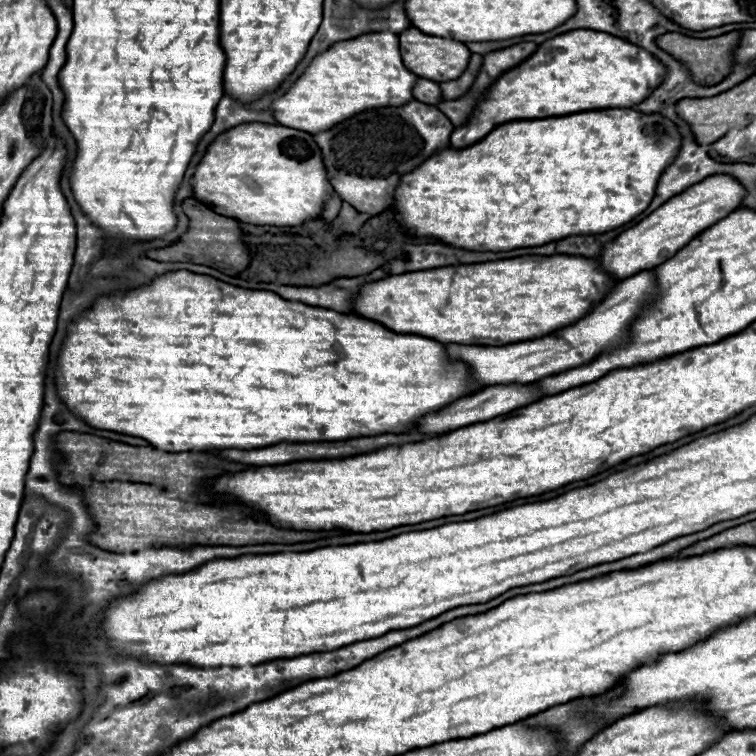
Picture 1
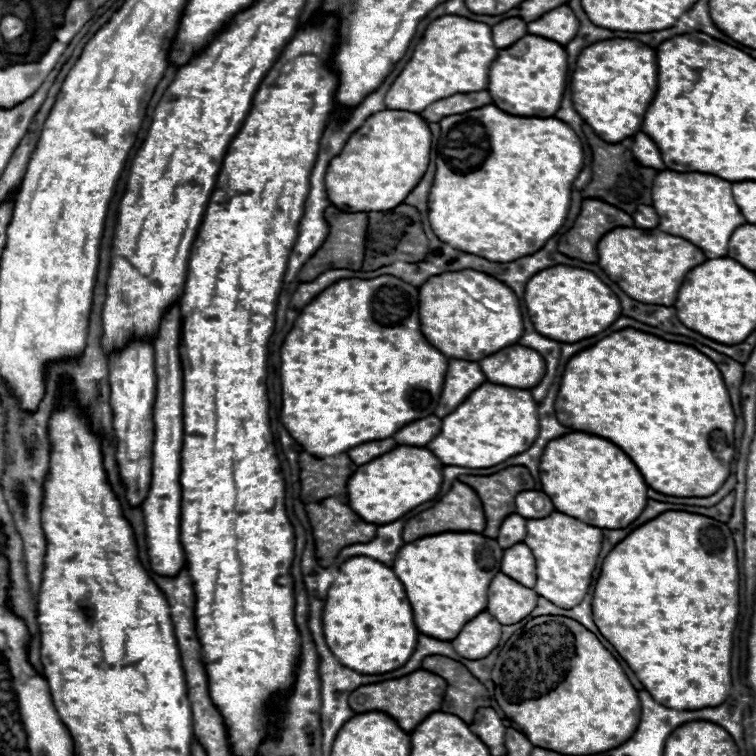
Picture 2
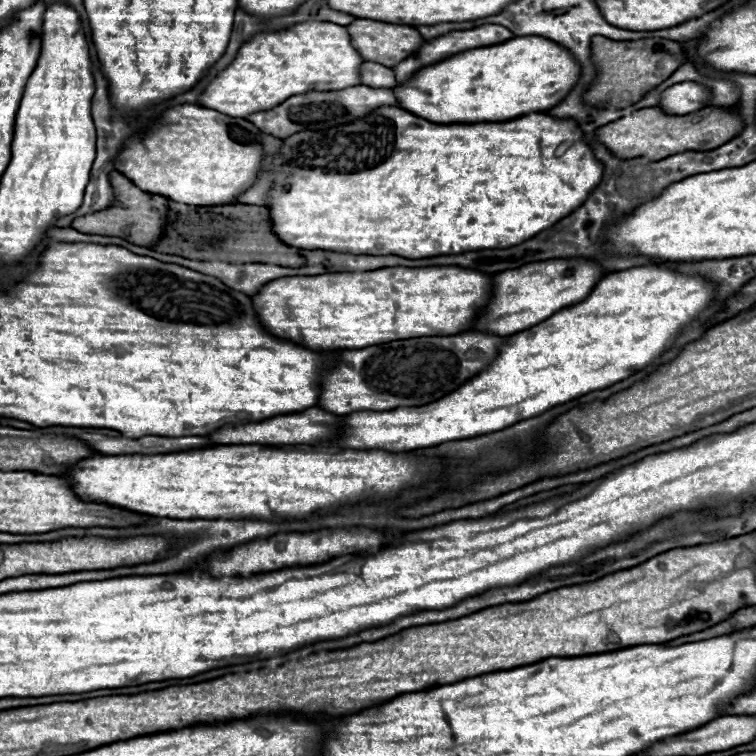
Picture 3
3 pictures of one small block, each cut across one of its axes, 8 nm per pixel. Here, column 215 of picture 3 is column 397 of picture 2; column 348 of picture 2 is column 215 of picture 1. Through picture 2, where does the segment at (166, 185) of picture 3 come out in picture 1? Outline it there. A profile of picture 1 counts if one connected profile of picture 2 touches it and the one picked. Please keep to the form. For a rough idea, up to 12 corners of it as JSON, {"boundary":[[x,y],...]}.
{"boundary":[[246,122],[216,136],[192,198],[248,224],[318,218],[312,136]]}

